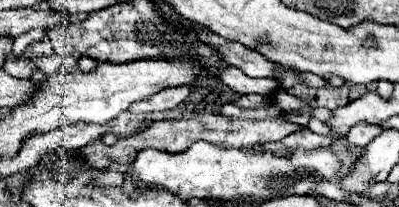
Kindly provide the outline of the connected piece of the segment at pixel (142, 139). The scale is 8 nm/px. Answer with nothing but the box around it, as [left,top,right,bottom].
[79,114,301,168]

